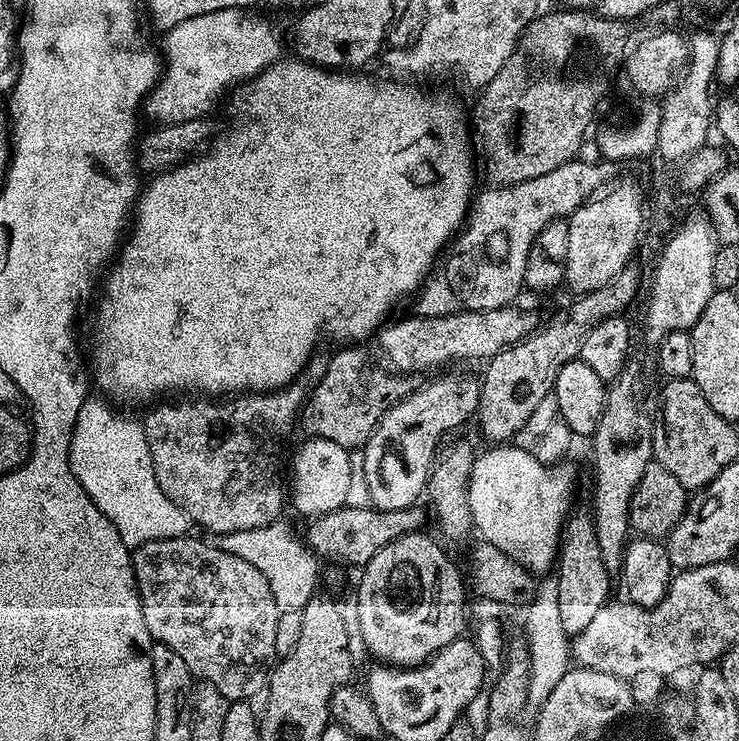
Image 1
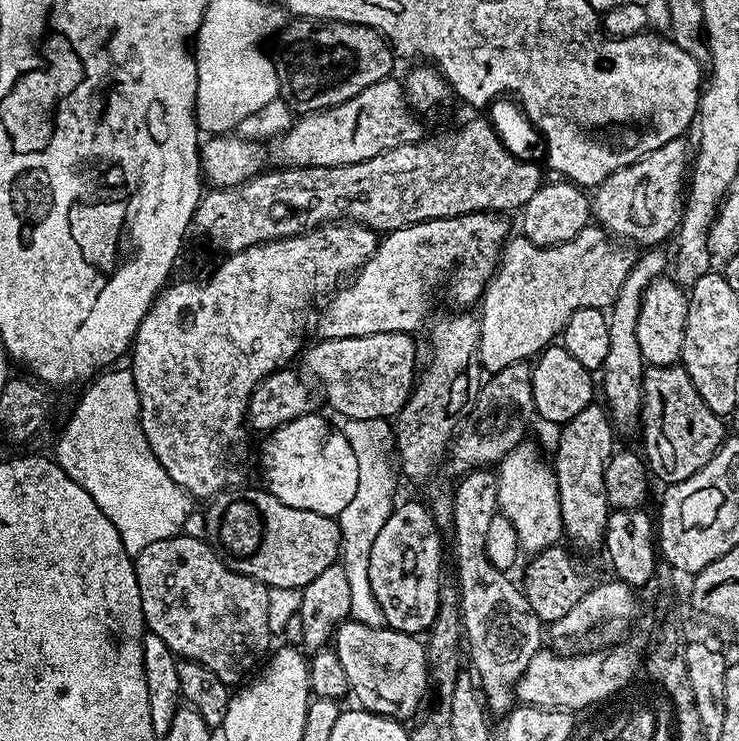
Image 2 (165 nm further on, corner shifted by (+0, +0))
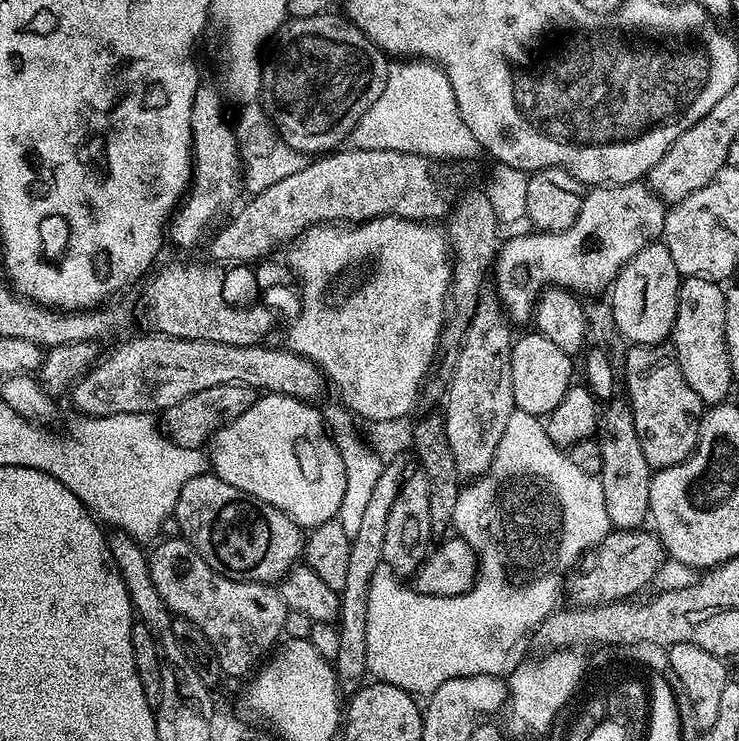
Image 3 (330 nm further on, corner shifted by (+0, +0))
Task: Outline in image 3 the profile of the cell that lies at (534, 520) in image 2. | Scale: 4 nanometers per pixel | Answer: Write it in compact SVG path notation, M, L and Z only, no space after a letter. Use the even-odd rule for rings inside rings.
M519 410L510 414L510 422L506 422L506 431L502 434L502 442L498 442L498 450L494 454L494 462L483 476L465 483L458 494L458 506L454 506L452 528L459 539L464 540L476 551L478 561L478 575L476 583L469 592L460 596L433 596L430 600L372 600L372 616L366 616L366 662L368 672L381 684L393 684L402 690L413 694L431 694L450 678L463 676L500 676L503 668L509 667L508 655L512 647L526 637L540 625L543 620L555 612L562 600L562 589L566 584L566 577L579 565L585 552L591 552L596 545L608 537L612 528L610 518L606 514L606 498L602 498L602 486L596 476L586 474L586 470L578 470L574 462L570 462L567 451L559 448L544 429L545 421L539 416L531 416Z

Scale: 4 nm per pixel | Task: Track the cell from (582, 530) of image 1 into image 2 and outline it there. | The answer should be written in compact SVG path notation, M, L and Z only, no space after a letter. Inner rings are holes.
M590 403L584 410L574 414L574 418L570 418L570 422L566 422L559 432L560 437L556 440L554 471L558 486L558 502L562 510L564 536L573 549L599 549L604 543L604 531L610 515L610 505L606 498L604 465L614 451L612 445L614 429L608 409L603 403Z

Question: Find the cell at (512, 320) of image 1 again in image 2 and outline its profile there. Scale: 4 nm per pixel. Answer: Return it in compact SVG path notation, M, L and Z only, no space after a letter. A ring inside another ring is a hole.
M386 331L379 332L378 334L372 335L362 335L358 338L338 338L338 339L326 339L315 341L315 345L311 347L309 345L302 356L302 361L307 369L305 371L311 375L311 377L320 385L323 397L326 396L327 402L340 414L343 419L346 420L366 420L366 419L378 419L385 418L387 420L393 419L397 413L400 412L402 406L408 401L408 396L415 387L415 377L416 377L416 365L414 362L416 360L416 344L414 342L415 337L411 333L407 332L396 332L396 331Z

